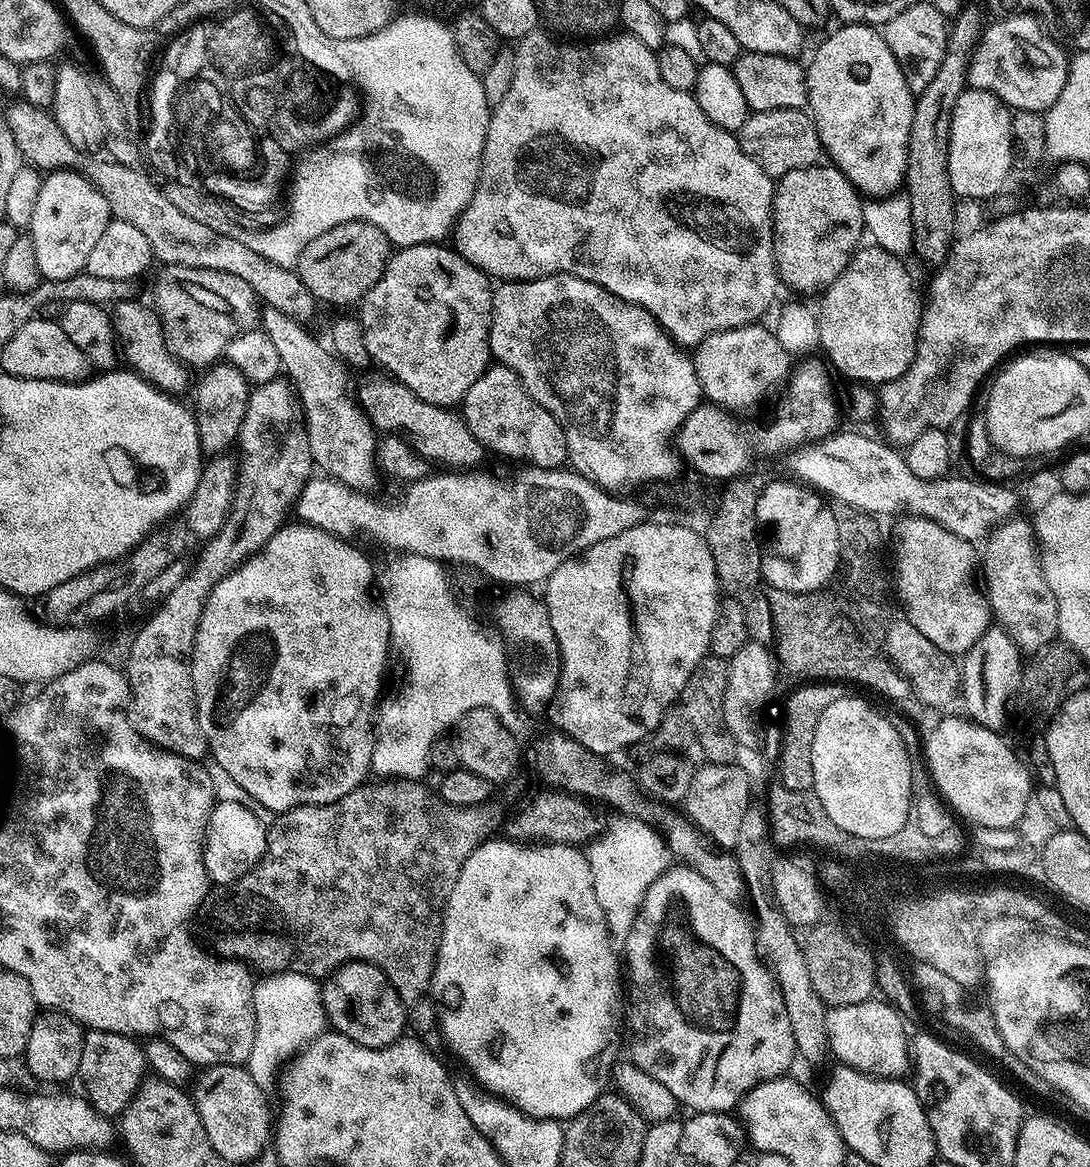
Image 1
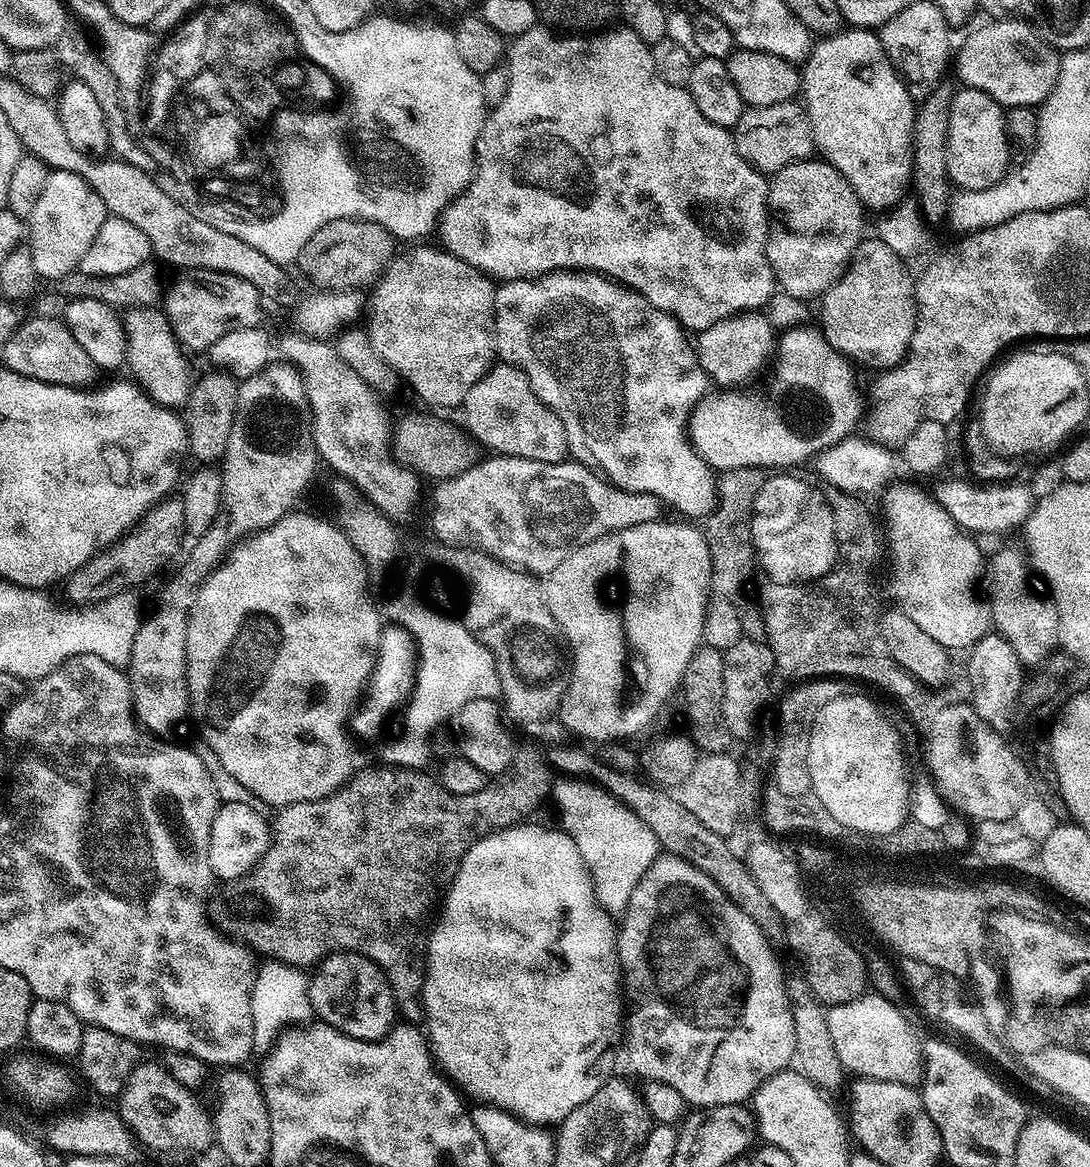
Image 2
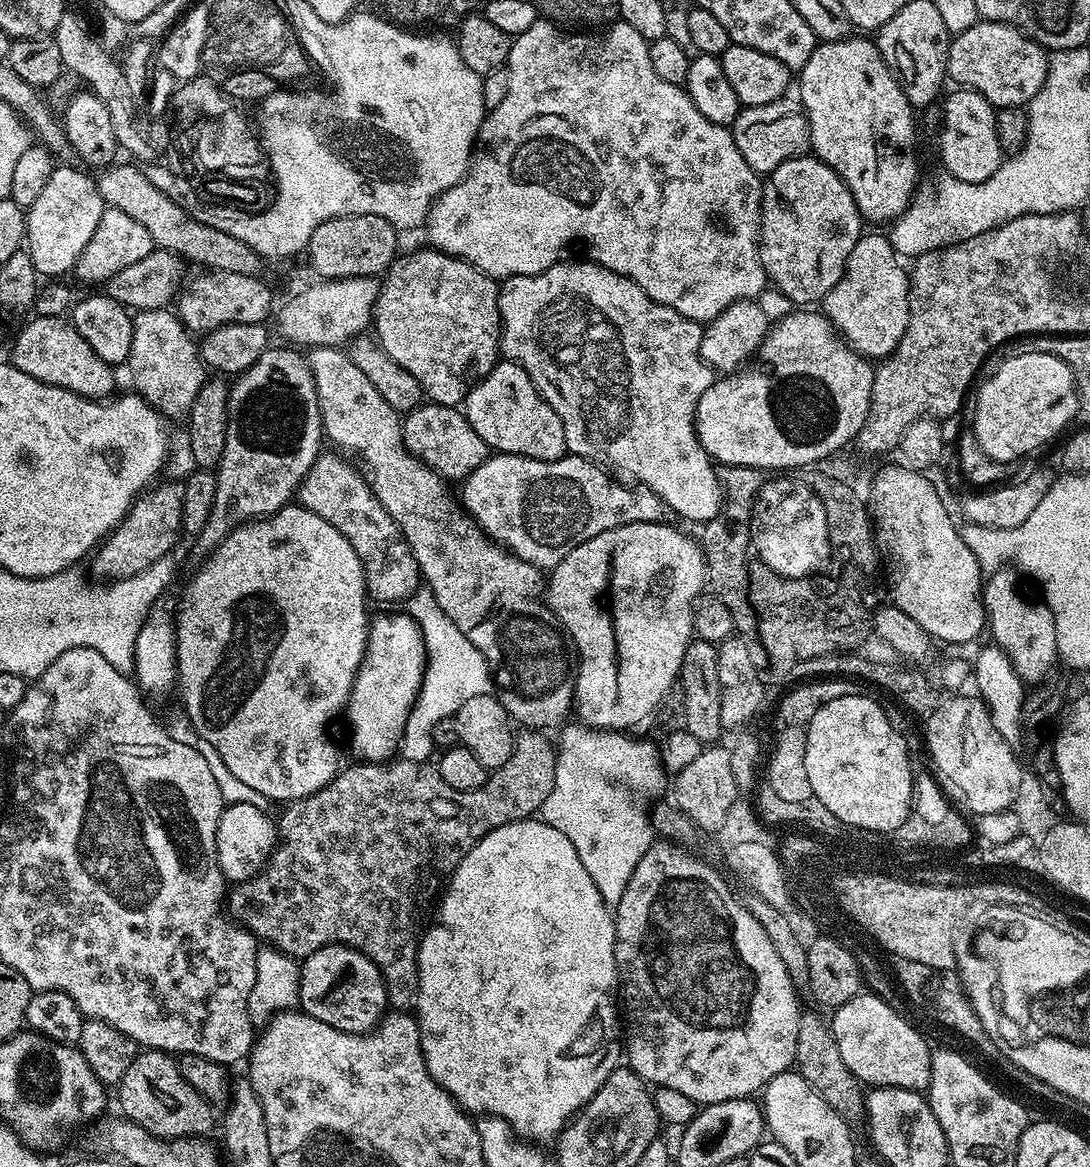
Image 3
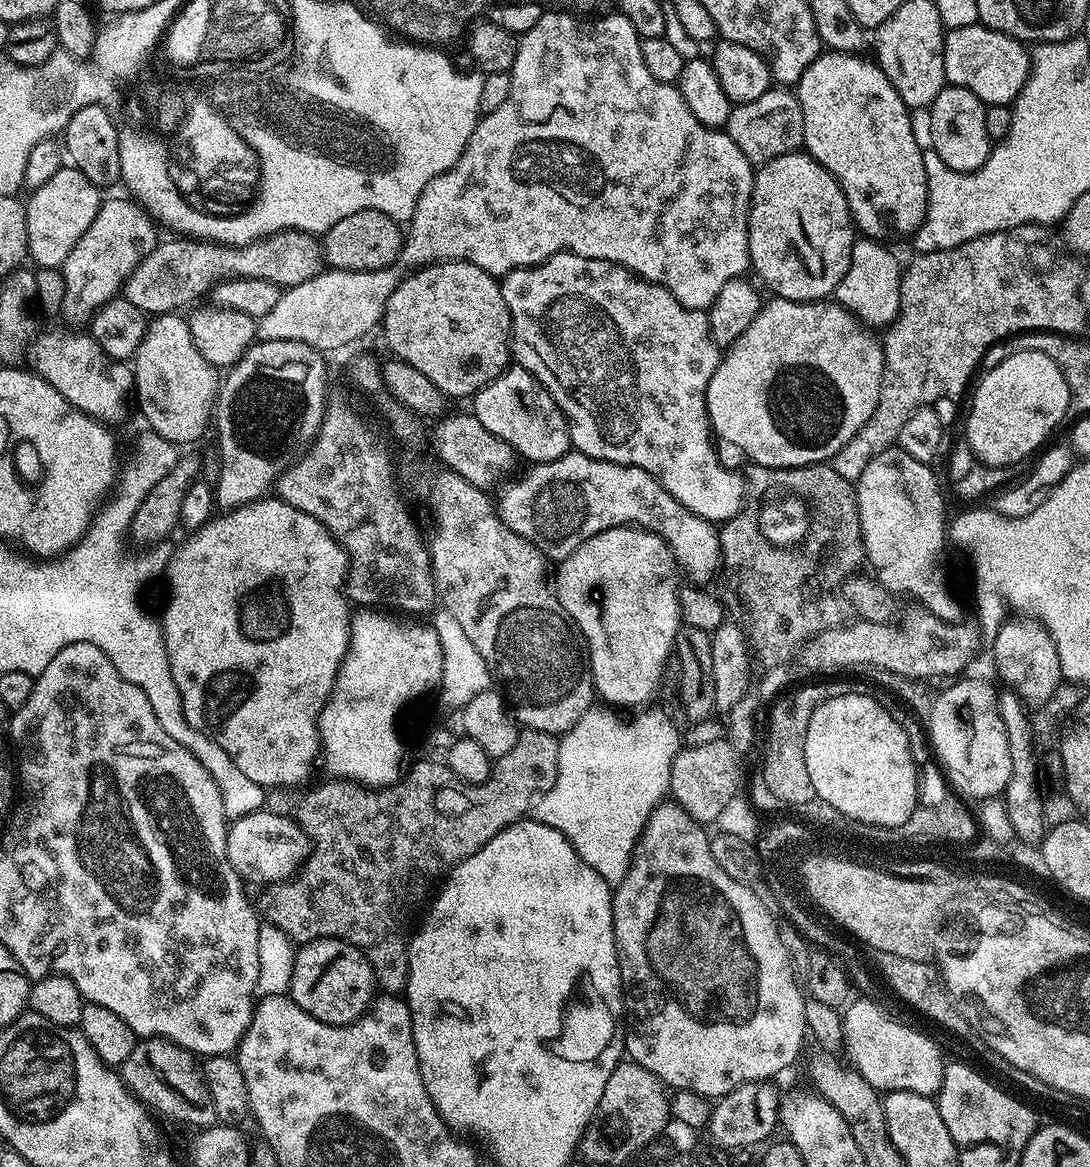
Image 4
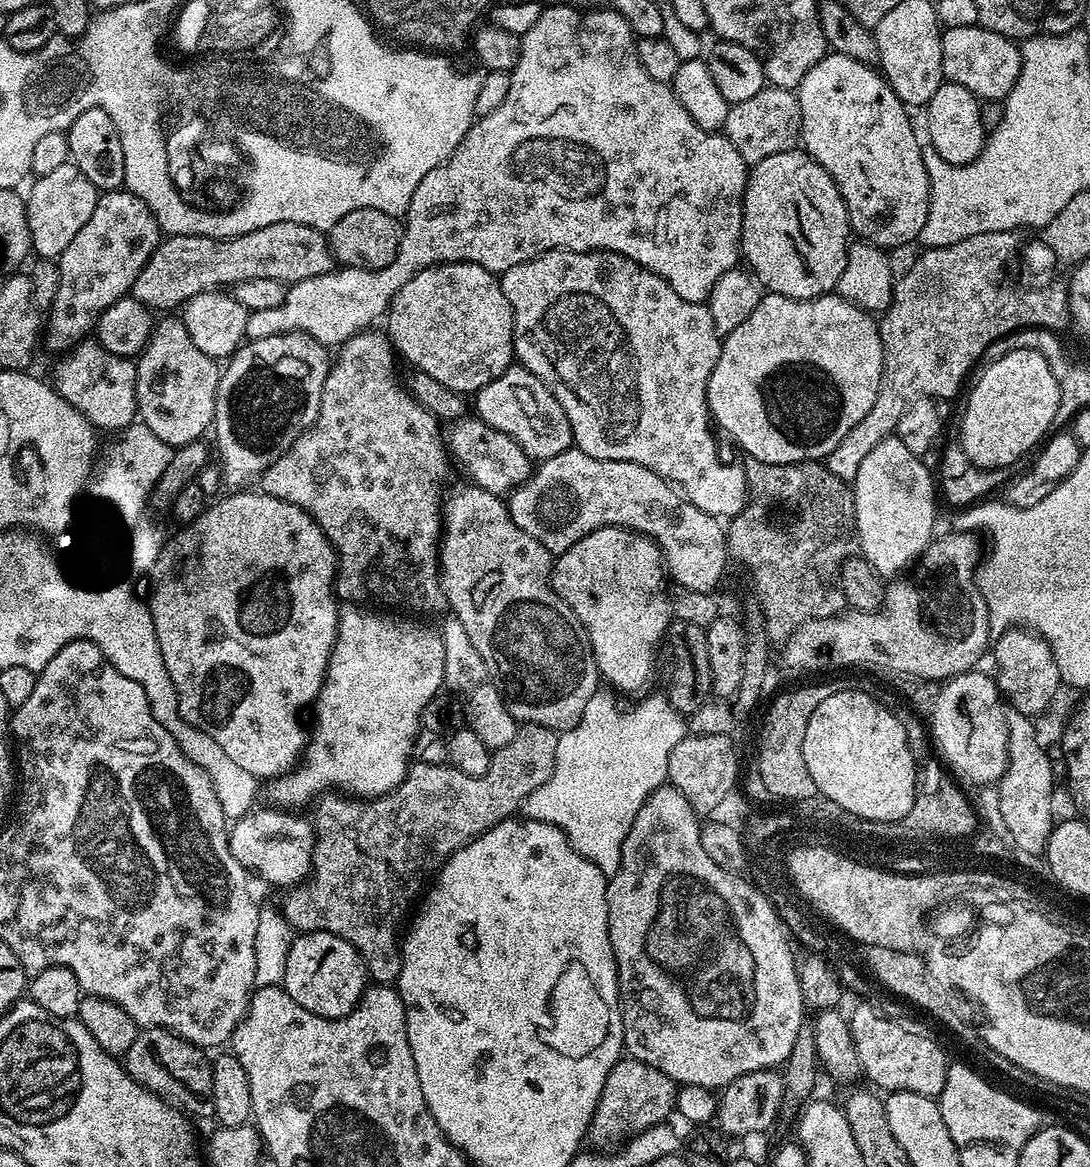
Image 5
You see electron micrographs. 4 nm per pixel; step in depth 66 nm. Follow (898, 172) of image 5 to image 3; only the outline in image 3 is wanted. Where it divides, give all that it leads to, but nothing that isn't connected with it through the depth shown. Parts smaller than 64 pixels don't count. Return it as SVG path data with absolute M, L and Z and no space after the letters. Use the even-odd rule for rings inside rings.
M847 38L817 43L814 54L810 54L810 62L799 69L798 84L799 80L798 99L808 115L811 151L816 159L829 164L844 180L867 223L869 220L872 226L880 226L876 224L898 219L907 210L916 188L916 124L912 121L914 109L876 49L875 39Z

